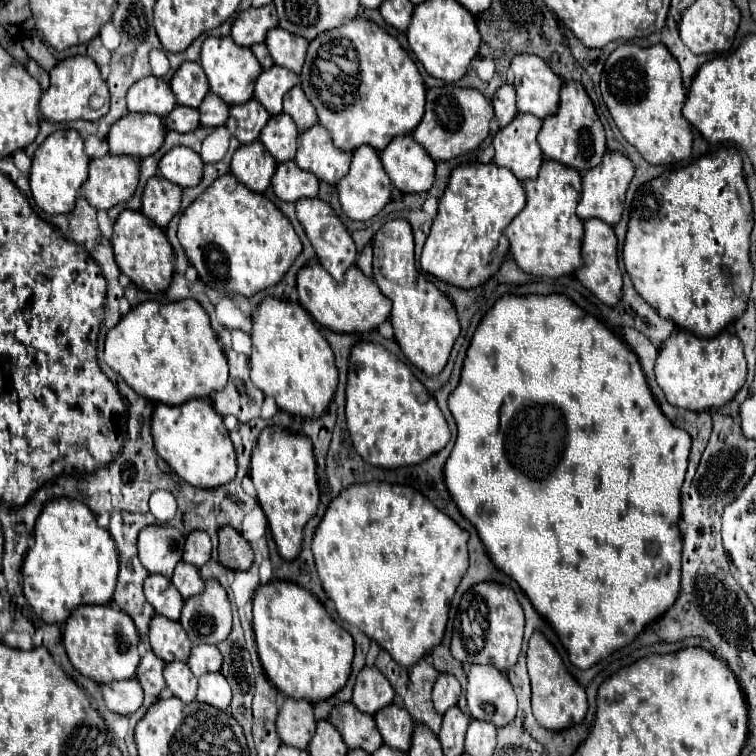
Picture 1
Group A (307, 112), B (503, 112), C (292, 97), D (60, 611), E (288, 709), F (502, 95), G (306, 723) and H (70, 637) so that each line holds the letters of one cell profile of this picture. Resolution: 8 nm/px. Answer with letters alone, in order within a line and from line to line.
A C
B F
D
E G
H

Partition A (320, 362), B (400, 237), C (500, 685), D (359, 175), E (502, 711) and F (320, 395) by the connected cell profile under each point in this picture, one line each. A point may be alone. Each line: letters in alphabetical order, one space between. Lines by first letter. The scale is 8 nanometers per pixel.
A F
B
C E
D

